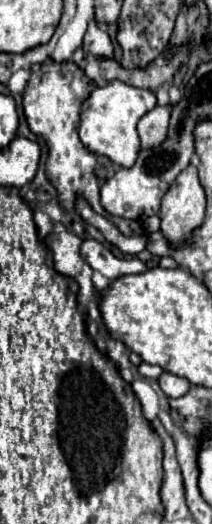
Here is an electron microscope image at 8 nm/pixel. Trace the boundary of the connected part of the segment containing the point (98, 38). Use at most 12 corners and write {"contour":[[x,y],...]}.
{"contour":[[88,24],[82,48],[92,56],[112,58],[110,36]]}

